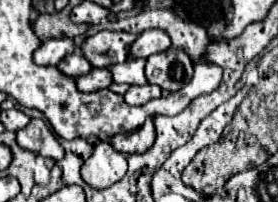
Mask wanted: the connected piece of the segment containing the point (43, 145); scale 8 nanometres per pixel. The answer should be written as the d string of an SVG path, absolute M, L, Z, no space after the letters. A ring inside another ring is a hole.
M30 119L30 123L22 131L16 131L16 143L22 149L28 149L42 157L50 157L54 161L64 157L62 145L54 137L54 133L44 125L42 119Z

